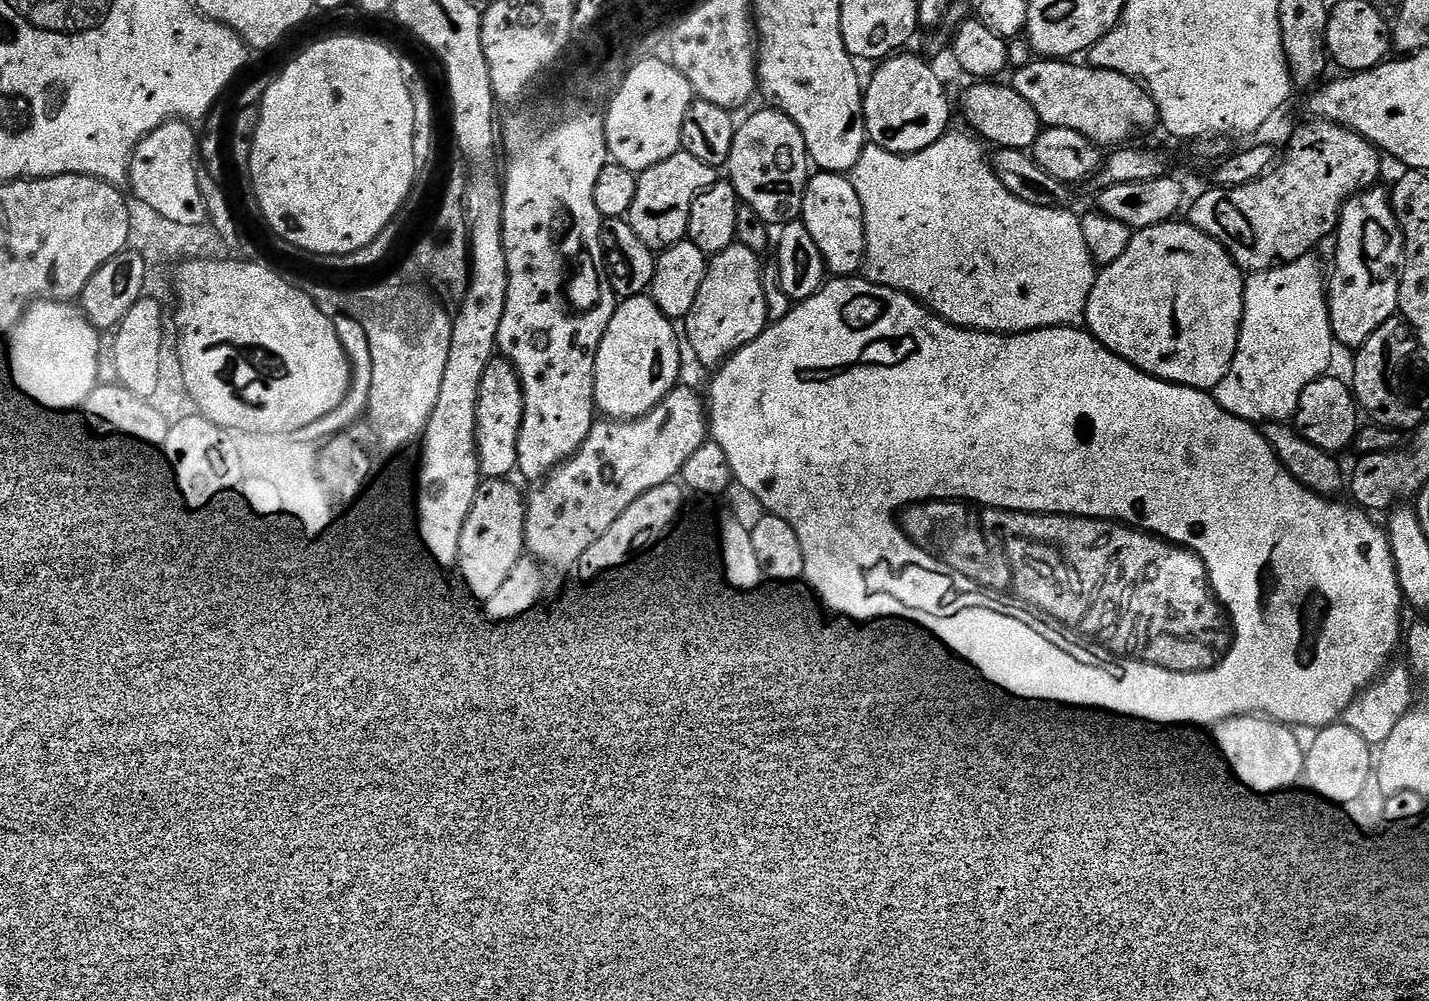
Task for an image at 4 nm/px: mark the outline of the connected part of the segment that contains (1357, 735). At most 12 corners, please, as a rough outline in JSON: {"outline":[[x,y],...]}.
{"outline":[[1332,718],[1306,744],[1306,772],[1345,798],[1374,772],[1374,746]]}

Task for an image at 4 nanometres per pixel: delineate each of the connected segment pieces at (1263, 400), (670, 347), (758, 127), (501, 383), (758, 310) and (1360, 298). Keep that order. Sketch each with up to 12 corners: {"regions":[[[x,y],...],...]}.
{"regions":[[[1314,261],[1244,280],[1216,403],[1291,425],[1329,371]],[[651,291],[623,297],[596,394],[643,410],[672,387],[676,328]],[[779,106],[736,125],[730,176],[765,221],[801,215],[814,165]],[[503,360],[478,378],[468,435],[474,472],[517,467],[520,387]],[[733,238],[711,253],[690,317],[704,352],[770,323],[765,261]],[[1398,184],[1340,204],[1338,332],[1358,346],[1400,308],[1408,233]]]}

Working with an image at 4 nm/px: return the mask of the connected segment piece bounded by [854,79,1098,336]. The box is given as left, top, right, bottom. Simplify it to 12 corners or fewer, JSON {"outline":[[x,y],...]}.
{"outline":[[947,81],[919,152],[869,147],[863,275],[951,328],[1084,324],[1075,211],[1018,198]]}

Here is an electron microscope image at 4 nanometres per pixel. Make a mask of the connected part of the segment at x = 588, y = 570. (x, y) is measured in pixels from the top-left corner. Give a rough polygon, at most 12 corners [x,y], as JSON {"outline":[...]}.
{"outline":[[665,478],[633,496],[578,550],[581,577],[615,569],[678,510]]}

